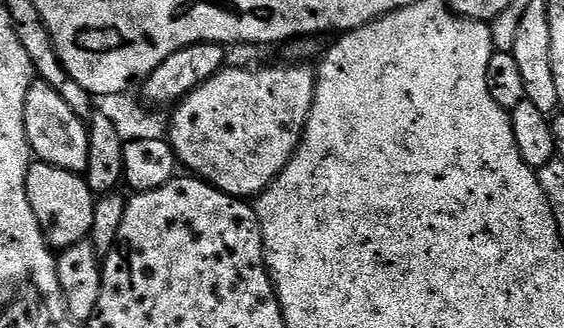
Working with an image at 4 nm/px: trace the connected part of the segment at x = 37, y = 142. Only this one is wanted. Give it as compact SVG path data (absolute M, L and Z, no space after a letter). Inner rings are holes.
M33 81L30 92L26 92L26 136L33 155L46 164L66 168L75 174L83 174L90 160L90 144L85 119L76 115L70 104L50 88L50 84Z

